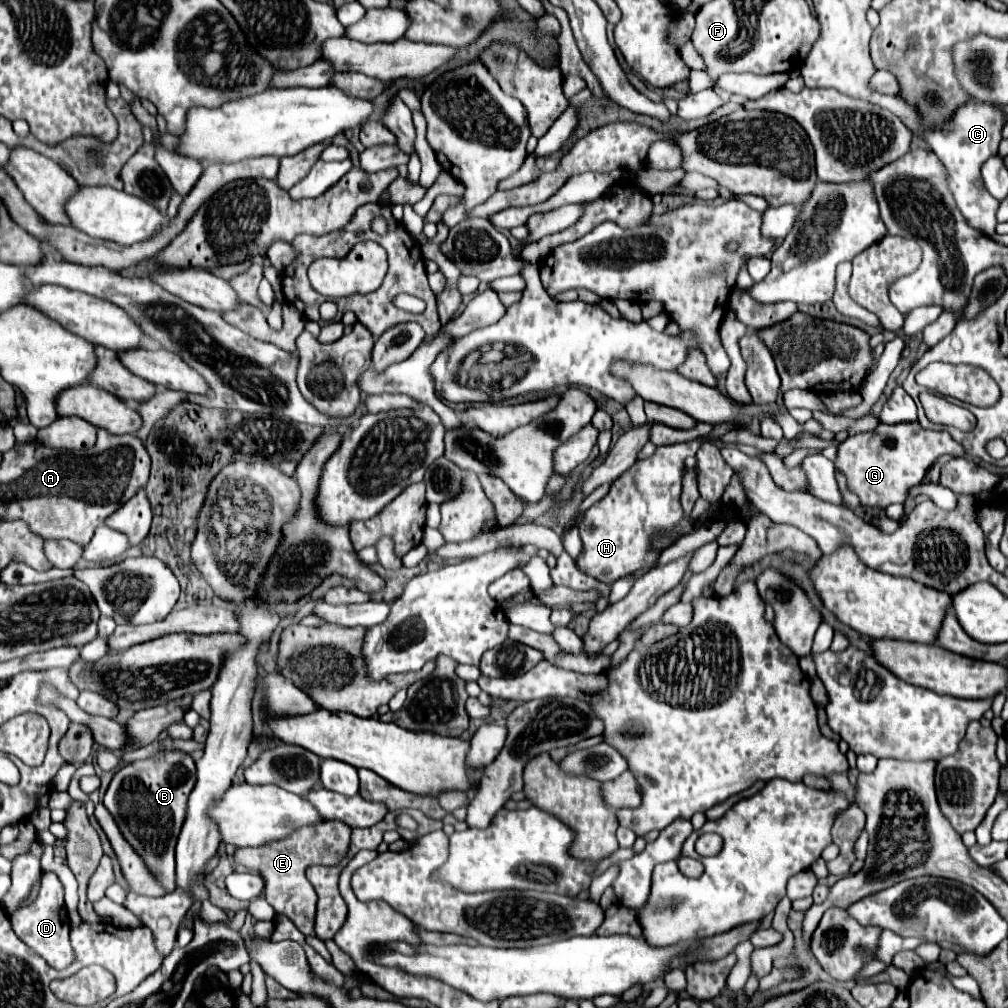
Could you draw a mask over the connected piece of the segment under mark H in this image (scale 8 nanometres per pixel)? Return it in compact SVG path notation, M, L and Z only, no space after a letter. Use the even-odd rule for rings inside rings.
M698 437L688 443L658 447L650 459L636 461L626 473L622 473L622 477L614 481L610 493L586 511L580 523L584 551L576 561L586 575L592 575L606 583L614 583L616 579L638 569L648 569L660 555L650 545L650 537L654 531L664 531L676 537L678 533L692 533L702 523L708 505L696 505L692 515L684 517L680 491L684 459L694 457L704 441L706 437Z

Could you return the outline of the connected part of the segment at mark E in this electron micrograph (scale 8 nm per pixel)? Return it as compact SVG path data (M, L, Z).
M320 821L316 825L306 825L292 831L288 837L280 841L272 841L260 847L236 849L236 863L244 865L250 871L256 871L266 881L266 901L274 907L274 911L288 915L294 925L304 935L314 935L314 919L316 919L316 891L306 879L306 869L310 865L336 865L346 857L350 845L352 829L342 821Z

